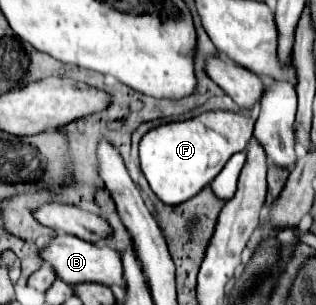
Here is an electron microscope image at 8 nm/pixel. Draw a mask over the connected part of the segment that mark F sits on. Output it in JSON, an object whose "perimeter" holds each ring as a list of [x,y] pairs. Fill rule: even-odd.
{"perimeter":[[[211,111],[183,123],[167,123],[151,129],[141,139],[141,171],[163,203],[179,205],[205,189],[221,173],[229,157],[247,149],[251,137],[253,119],[241,113]]]}

